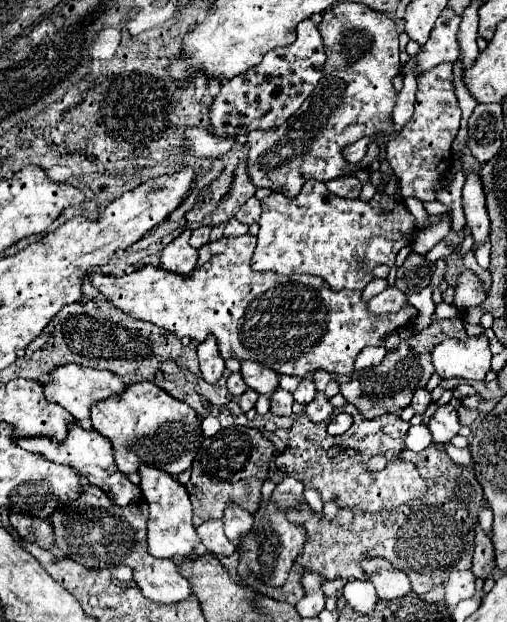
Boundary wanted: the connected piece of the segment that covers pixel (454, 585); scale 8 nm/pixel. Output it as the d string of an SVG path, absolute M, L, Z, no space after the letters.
M471 570L453 572L445 582L445 602L447 606L457 606L457 602L471 598L475 594L475 576Z

